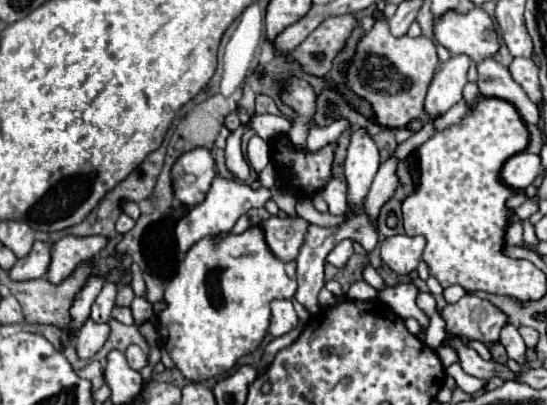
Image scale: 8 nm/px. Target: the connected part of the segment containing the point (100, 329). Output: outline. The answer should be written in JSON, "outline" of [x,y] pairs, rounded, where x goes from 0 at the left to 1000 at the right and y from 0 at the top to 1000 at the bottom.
{"outline":[[[165,785],[157,790],[157,800],[139,820],[139,869],[146,889],[165,889],[172,884],[172,874],[190,854],[194,835],[197,835],[197,800],[176,800]]]}

